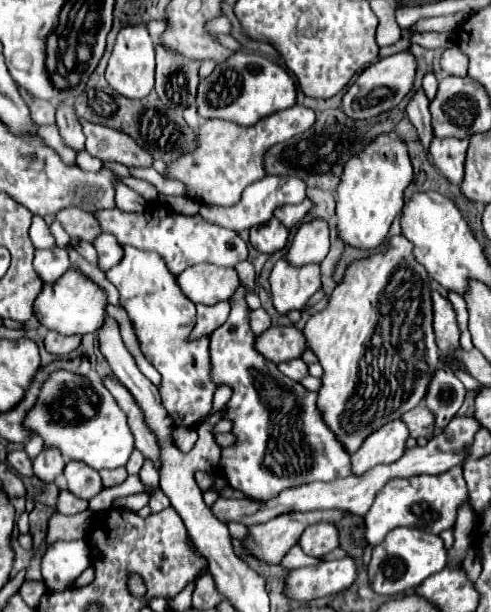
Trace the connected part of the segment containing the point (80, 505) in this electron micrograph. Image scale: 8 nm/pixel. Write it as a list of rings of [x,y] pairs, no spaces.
[[[60,490],[56,505],[57,512],[74,515],[80,513],[80,510],[86,510],[86,508],[88,508],[86,500],[80,500],[78,496],[72,496],[72,492],[68,492],[68,490]]]

